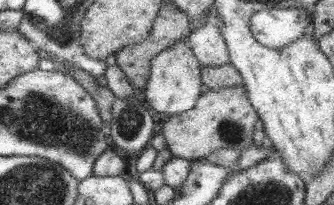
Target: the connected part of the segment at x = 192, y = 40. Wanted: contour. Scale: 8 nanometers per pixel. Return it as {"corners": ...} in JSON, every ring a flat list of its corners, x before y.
{"corners":[[215,21,206,23,187,37,190,49,202,66,218,66,231,63,228,46]]}

